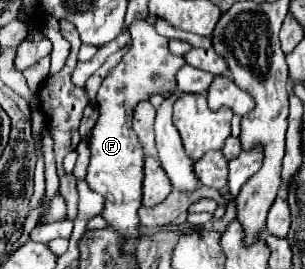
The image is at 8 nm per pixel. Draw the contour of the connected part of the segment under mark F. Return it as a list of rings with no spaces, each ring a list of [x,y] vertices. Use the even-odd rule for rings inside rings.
[[[135,20],[129,26],[131,48],[121,62],[103,80],[96,96],[99,117],[91,131],[91,164],[87,170],[87,184],[93,192],[103,194],[103,218],[125,236],[125,250],[135,252],[137,240],[137,210],[141,208],[142,182],[145,156],[137,136],[133,134],[132,117],[135,107],[151,94],[171,96],[177,90],[175,74],[185,66],[185,58],[171,54],[167,38],[159,36],[145,20]]]

